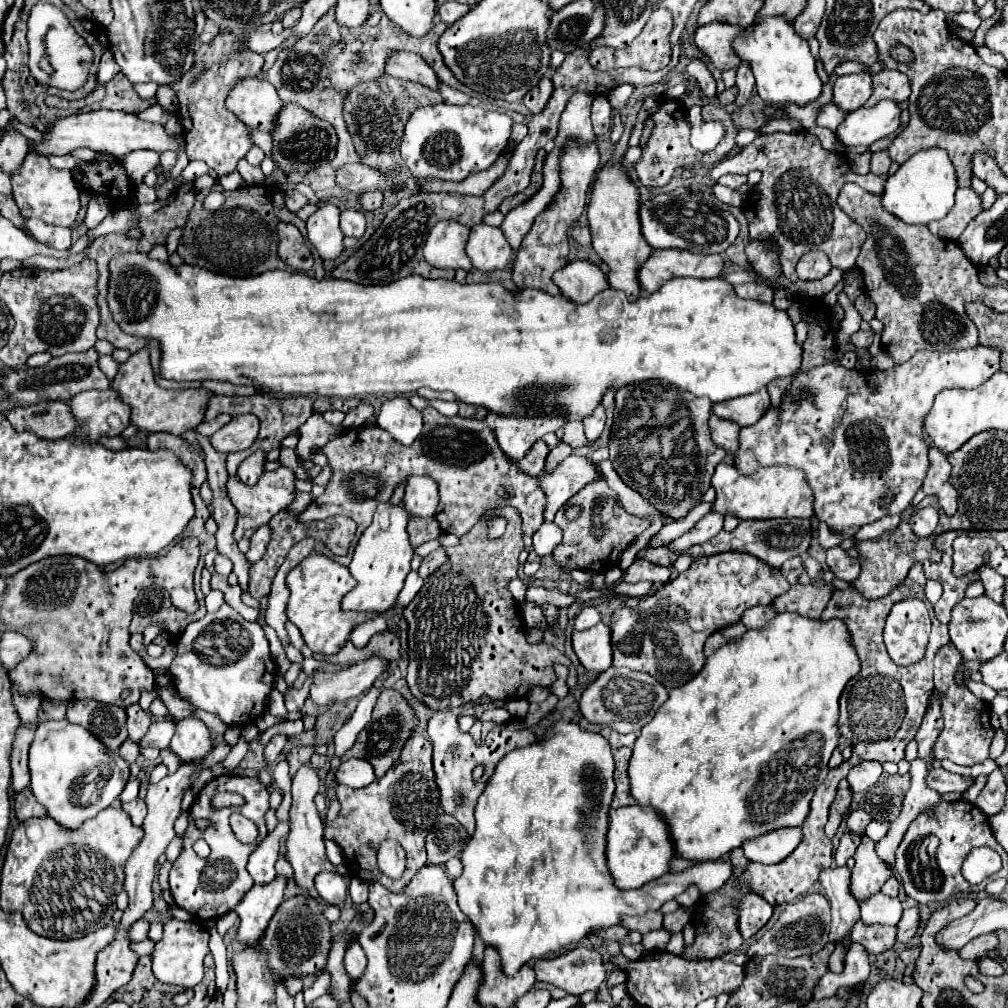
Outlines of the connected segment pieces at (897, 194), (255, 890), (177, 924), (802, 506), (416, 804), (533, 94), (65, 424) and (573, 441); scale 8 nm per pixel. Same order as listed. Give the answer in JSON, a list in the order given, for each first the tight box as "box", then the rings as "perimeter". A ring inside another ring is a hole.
[{"box":[881,148,957,224],"perimeter":[[[927,148],[913,154],[893,176],[889,176],[885,192],[881,194],[881,206],[905,224],[929,224],[947,216],[955,202],[955,190],[957,174],[947,152],[941,148]]]},{"box":[235,878,285,946],"perimeter":[[[275,878],[265,886],[253,886],[245,898],[237,904],[235,912],[239,914],[239,930],[237,940],[245,946],[257,946],[261,936],[265,936],[265,928],[273,918],[275,910],[283,902],[285,878]]]},{"box":[151,920,209,988],"perimeter":[[[167,920],[163,924],[163,938],[155,944],[155,950],[151,954],[153,958],[153,974],[157,980],[163,984],[173,984],[173,986],[183,986],[183,988],[193,988],[203,980],[203,958],[209,952],[209,932],[205,928],[191,930],[191,920]]]},{"box":[711,462,813,520],"perimeter":[[[721,462],[715,468],[711,486],[715,488],[715,500],[711,512],[733,514],[739,520],[769,520],[769,518],[811,518],[813,494],[805,480],[805,474],[797,468],[761,468],[751,476],[743,476],[733,464]]]},{"box":[325,732,439,892],"perimeter":[[[413,732],[413,736],[405,742],[397,764],[393,764],[383,778],[373,780],[367,788],[349,788],[339,784],[337,800],[341,810],[333,822],[325,822],[325,838],[341,846],[349,874],[365,882],[379,882],[391,892],[401,892],[419,868],[427,864],[425,836],[439,816],[439,792],[431,768],[431,742]],[[387,838],[395,838],[407,848],[407,868],[401,880],[389,880],[377,868],[375,852]]]},{"box":[523,76,553,114],"perimeter":[[[545,76],[545,78],[541,78],[541,84],[537,84],[537,88],[531,88],[525,94],[523,104],[527,106],[527,110],[531,114],[537,114],[537,112],[541,112],[545,108],[547,100],[551,98],[551,94],[553,94],[553,84],[551,84],[551,78]]]},{"box":[7,402,77,440],"perimeter":[[[39,402],[27,408],[13,408],[7,420],[17,432],[33,432],[45,440],[67,438],[77,428],[67,402]]]},{"box":[563,420,587,448],"perimeter":[[[569,420],[565,424],[565,436],[563,442],[567,442],[571,448],[581,448],[587,444],[585,432],[583,432],[583,422],[581,420]]]}]

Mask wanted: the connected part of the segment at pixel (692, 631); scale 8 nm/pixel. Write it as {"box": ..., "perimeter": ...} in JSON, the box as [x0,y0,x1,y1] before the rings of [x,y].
{"box":[611,552,789,688],"perimeter":[[[723,552],[715,556],[701,556],[697,558],[691,568],[683,574],[679,574],[675,580],[669,580],[665,584],[665,596],[663,588],[657,590],[651,596],[641,598],[641,602],[635,608],[619,608],[615,610],[611,618],[611,642],[613,642],[613,666],[625,666],[629,670],[647,672],[653,678],[657,678],[667,688],[677,688],[693,680],[703,664],[703,644],[713,634],[713,630],[721,630],[729,624],[735,624],[741,620],[743,612],[757,606],[757,604],[771,604],[777,596],[785,594],[789,590],[789,582],[781,574],[781,570],[771,568],[769,564],[761,562],[759,558],[743,552]]]}

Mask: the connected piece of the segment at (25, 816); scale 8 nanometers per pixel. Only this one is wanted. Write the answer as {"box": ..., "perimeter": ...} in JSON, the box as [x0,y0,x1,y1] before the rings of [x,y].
{"box":[15,788,45,822],"perimeter":[[[29,788],[15,796],[15,816],[19,822],[25,822],[35,816],[45,816],[45,808],[35,800],[35,796]]]}

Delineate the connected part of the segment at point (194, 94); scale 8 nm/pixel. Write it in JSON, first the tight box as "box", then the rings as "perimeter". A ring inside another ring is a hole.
{"box":[173,32,263,176],"perimeter":[[[223,32],[213,38],[213,42],[201,46],[195,54],[195,66],[177,82],[173,90],[179,96],[179,116],[183,120],[187,158],[203,160],[207,166],[215,168],[219,176],[225,176],[237,168],[237,162],[245,158],[251,148],[247,126],[225,108],[225,98],[239,78],[257,76],[263,68],[263,56],[243,48],[243,34]],[[193,76],[199,76],[193,82]]]}

